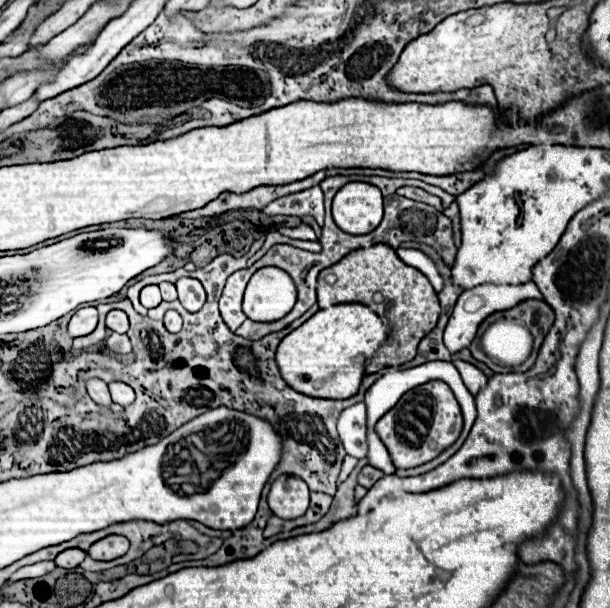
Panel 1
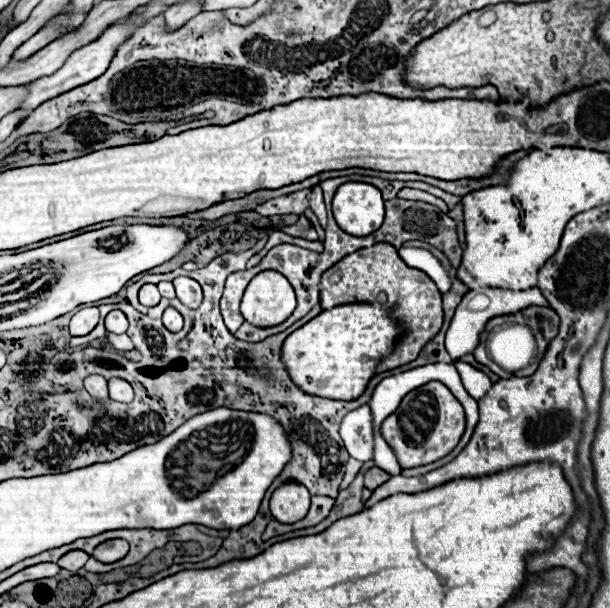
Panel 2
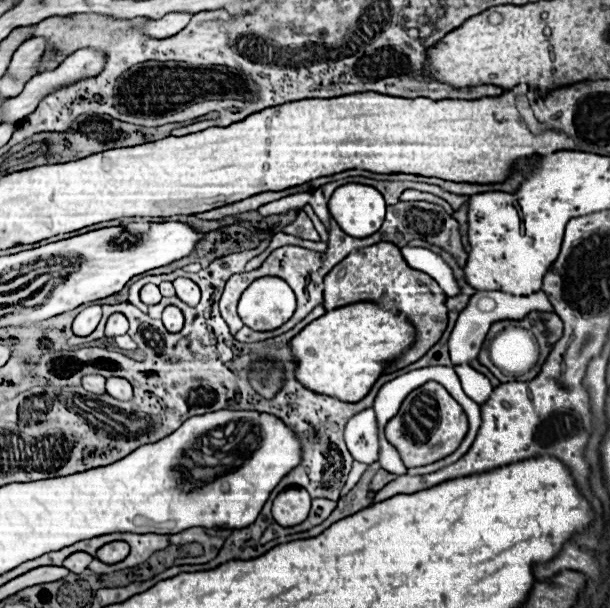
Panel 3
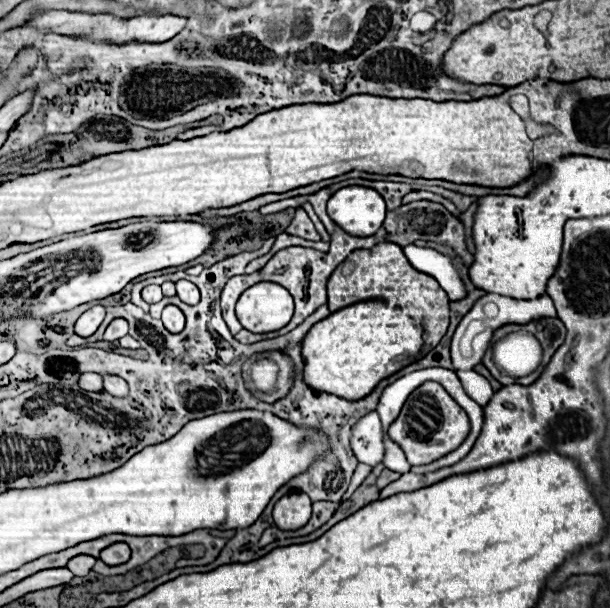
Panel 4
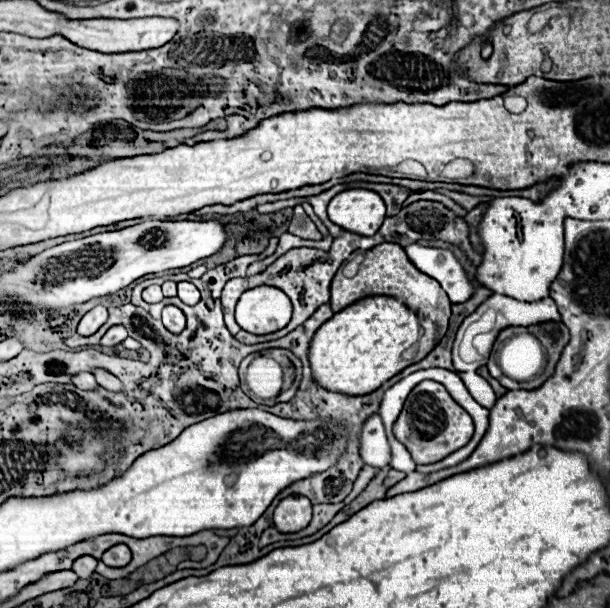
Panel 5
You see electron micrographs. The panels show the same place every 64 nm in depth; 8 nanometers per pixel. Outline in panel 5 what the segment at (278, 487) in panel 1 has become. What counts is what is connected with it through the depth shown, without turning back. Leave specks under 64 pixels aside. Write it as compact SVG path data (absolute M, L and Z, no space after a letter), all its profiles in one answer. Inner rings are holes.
M306 496L286 498L274 510L274 524L284 534L304 530L310 524L310 520L312 520L312 504Z

